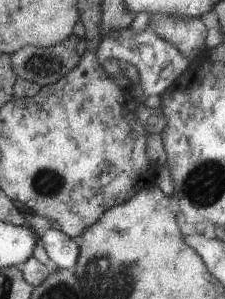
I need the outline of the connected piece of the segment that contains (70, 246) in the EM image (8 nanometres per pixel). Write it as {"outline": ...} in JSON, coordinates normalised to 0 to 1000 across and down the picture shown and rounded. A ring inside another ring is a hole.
{"outline":[[[244,763],[173,779],[173,806],[213,853],[222,886],[262,900],[329,886],[347,856],[347,806]]]}

